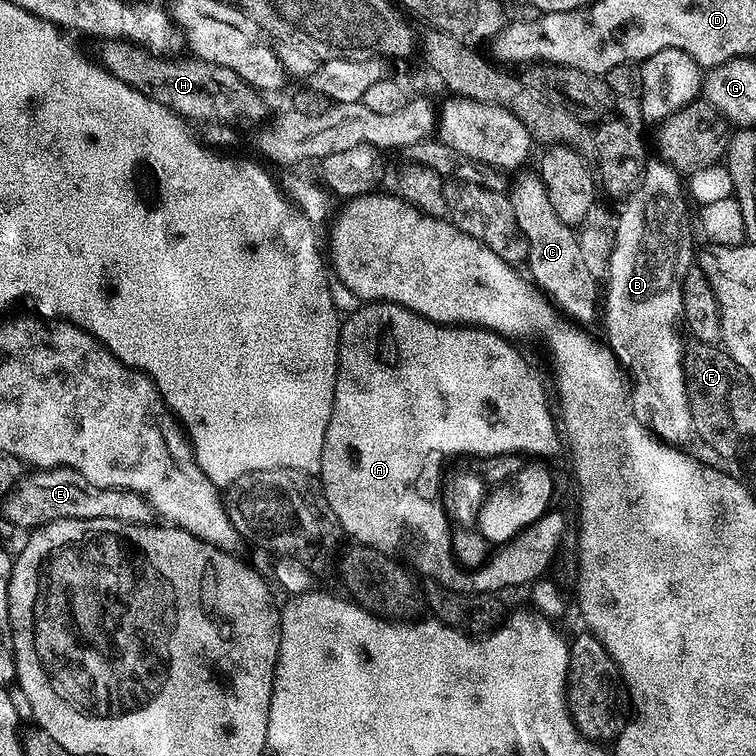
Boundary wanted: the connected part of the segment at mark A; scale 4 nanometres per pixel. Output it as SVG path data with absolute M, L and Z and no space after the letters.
M368 302L343 317L340 325L340 370L336 374L336 389L334 390L334 406L330 414L330 422L326 426L326 442L322 446L322 462L318 469L320 487L330 502L330 510L338 518L343 533L353 536L357 545L365 548L373 548L382 554L393 557L403 562L409 569L415 570L421 577L429 576L427 579L434 584L441 584L452 592L465 594L496 594L503 588L516 588L519 584L525 586L541 579L551 569L552 560L560 546L566 517L555 510L537 518L528 528L522 529L508 543L499 545L488 556L487 560L477 569L468 571L457 563L452 554L452 531L450 517L444 510L444 497L442 495L442 476L432 472L432 452L440 456L476 456L483 458L487 456L501 456L506 452L529 452L529 457L546 458L552 456L562 448L562 432L558 427L558 420L552 417L548 409L548 396L540 385L534 369L528 365L528 360L519 352L513 341L500 336L496 332L487 332L484 328L469 328L467 326L449 326L447 324L435 324L418 314L414 314L409 308L403 308L397 304L386 304L383 302Z

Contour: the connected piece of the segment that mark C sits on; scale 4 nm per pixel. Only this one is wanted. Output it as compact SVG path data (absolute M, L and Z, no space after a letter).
M528 170L515 173L516 181L513 184L511 181L507 197L512 204L520 232L528 239L527 271L536 287L550 297L561 313L579 318L581 321L588 320L592 316L592 311L595 308L597 311L598 308L598 280L590 274L589 267L582 258L580 237L574 231L573 225L564 224L562 218L558 218L558 213L554 211L554 206L546 194L542 178L535 171L524 171Z

